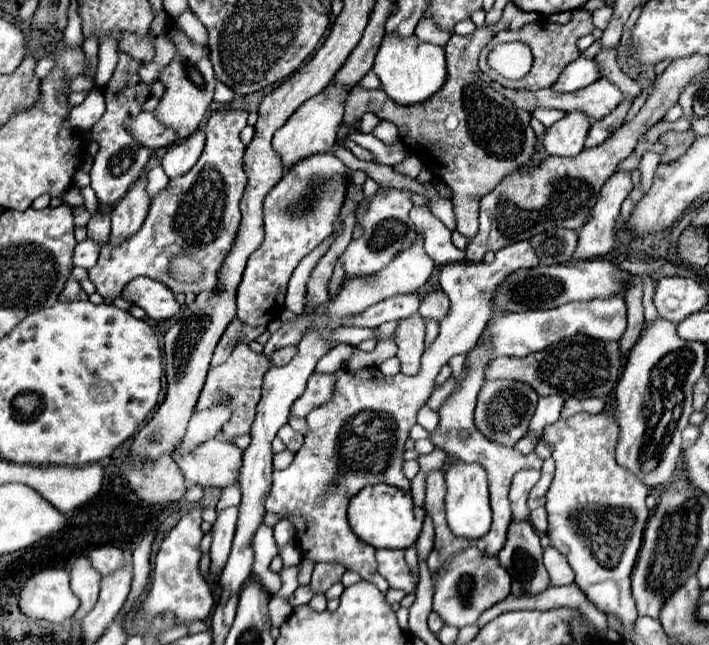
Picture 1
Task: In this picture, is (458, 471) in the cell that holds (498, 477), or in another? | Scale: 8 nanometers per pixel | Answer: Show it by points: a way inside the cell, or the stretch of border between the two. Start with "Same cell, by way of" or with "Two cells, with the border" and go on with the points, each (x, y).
Two cells, with the border (451, 460), (480, 464), (485, 469), (487, 475), (490, 505), (492, 508), (492, 526), (489, 532), (482, 538), (479, 538), (474, 544)

